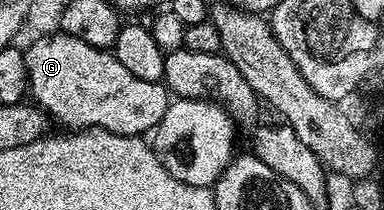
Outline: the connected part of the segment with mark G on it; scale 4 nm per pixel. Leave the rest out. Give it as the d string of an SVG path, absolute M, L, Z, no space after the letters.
M75 36L42 37L32 42L24 55L29 99L60 123L78 124L74 126L82 130L102 128L118 136L142 136L157 128L172 99L165 83L136 78L107 49L88 46L88 42L80 42Z

